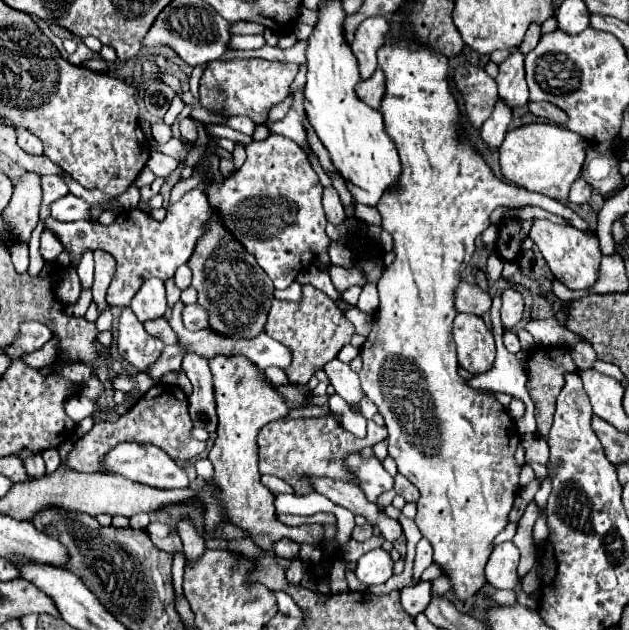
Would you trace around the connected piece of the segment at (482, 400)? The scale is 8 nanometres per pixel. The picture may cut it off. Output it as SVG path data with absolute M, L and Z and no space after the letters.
M391 30L377 57L387 79L385 97L381 101L385 131L397 145L403 173L399 187L389 191L377 205L383 217L383 229L389 231L395 241L395 261L383 269L377 281L381 303L379 311L375 311L371 333L361 345L359 355L363 359L363 369L359 371L359 379L363 393L377 405L377 411L385 419L385 427L389 431L389 455L395 459L399 473L407 477L421 493L415 523L433 547L433 563L441 567L445 577L449 577L455 597L465 601L479 593L487 583L483 569L493 551L493 539L509 523L509 511L519 491L519 473L523 465L519 465L513 457L519 445L519 431L515 421L505 413L505 407L497 403L489 391L467 387L457 373L459 365L451 325L457 315L453 307L453 293L461 281L459 271L463 271L471 259L477 235L489 227L489 215L499 205L539 205L545 211L565 217L579 231L593 233L593 229L569 207L539 193L499 181L481 155L475 153L469 143L461 143L461 115L449 91L447 57L441 57L431 49L417 47L414 43L408 44L405 38L393 41Z

